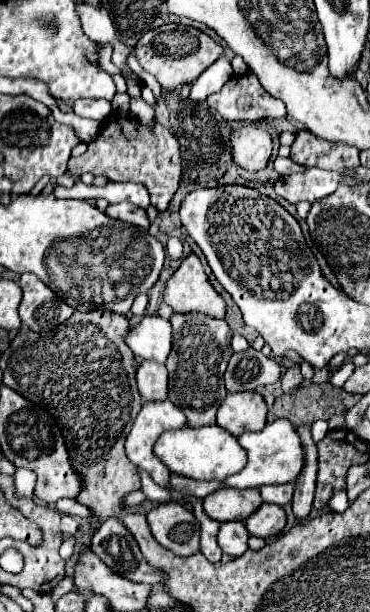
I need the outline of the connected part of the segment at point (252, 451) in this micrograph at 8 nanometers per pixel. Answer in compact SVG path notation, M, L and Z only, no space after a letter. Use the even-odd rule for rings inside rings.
M278 419L268 423L262 431L246 431L238 437L238 443L246 449L248 461L242 471L234 473L226 479L226 487L236 489L258 489L264 485L278 485L278 483L292 483L304 465L304 449L300 443L300 437L296 433L296 427L290 425L286 419Z

